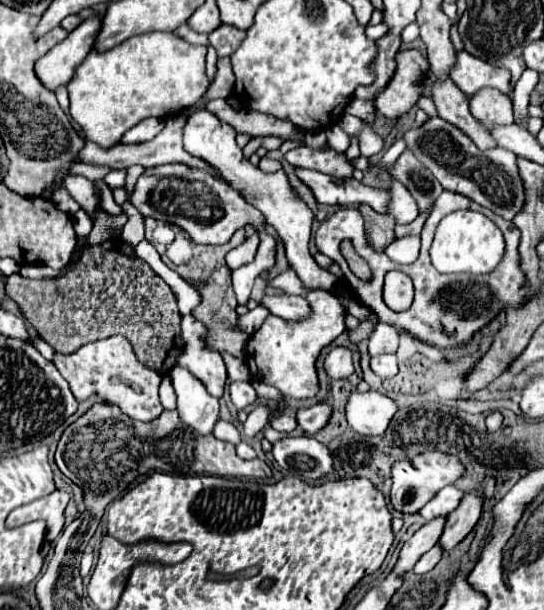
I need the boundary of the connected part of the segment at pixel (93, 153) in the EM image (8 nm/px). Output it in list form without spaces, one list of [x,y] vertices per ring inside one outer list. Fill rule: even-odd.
[[[177,115],[177,117],[169,117],[163,131],[145,143],[137,143],[137,145],[113,145],[109,149],[103,149],[99,145],[95,145],[93,141],[85,141],[85,147],[77,153],[75,161],[79,163],[87,163],[87,165],[105,165],[111,169],[129,169],[131,165],[141,165],[141,167],[157,167],[157,165],[165,165],[165,163],[185,163],[185,165],[193,165],[195,169],[209,169],[209,165],[205,165],[205,161],[195,161],[193,157],[189,157],[189,153],[185,153],[183,143],[181,143],[181,125],[185,125],[187,117],[185,115]]]

